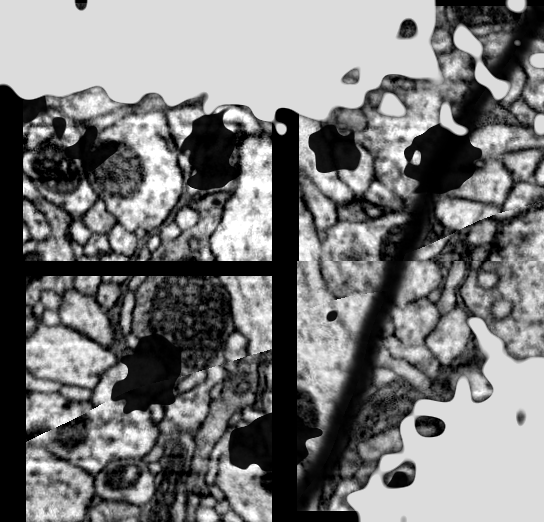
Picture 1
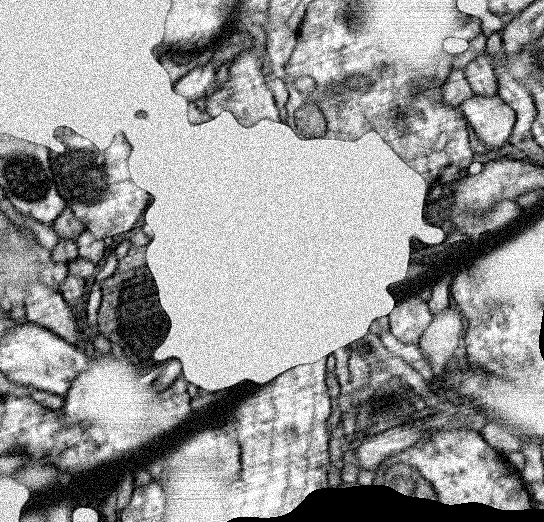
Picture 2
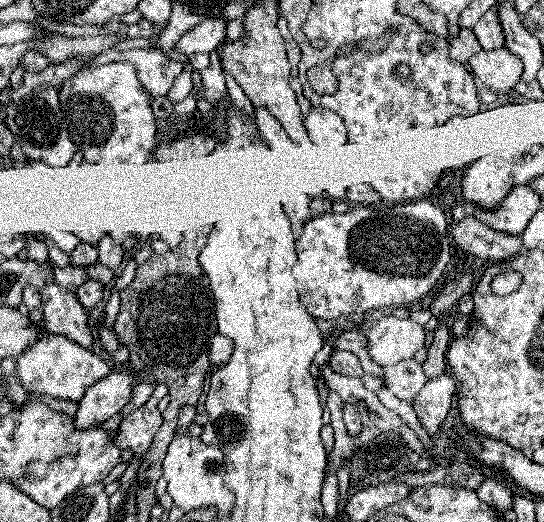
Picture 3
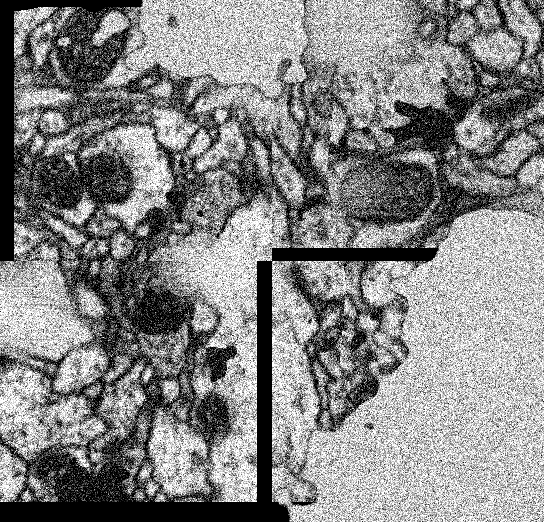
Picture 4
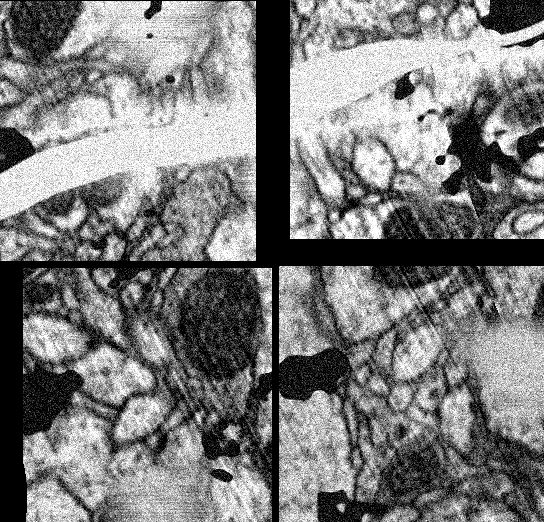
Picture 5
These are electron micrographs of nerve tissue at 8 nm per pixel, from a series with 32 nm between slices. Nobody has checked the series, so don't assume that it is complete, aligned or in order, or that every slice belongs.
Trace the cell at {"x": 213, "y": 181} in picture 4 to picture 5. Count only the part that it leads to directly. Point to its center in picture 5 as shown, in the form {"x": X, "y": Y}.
{"x": 214, "y": 310}

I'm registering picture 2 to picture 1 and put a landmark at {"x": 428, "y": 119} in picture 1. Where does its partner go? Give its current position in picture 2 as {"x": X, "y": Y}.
{"x": 381, "y": 119}

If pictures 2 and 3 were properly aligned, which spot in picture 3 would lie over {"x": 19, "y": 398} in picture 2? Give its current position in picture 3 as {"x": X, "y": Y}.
{"x": 35, "y": 408}

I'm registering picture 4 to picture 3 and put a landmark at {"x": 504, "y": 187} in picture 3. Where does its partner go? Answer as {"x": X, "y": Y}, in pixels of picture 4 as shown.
{"x": 498, "y": 132}

